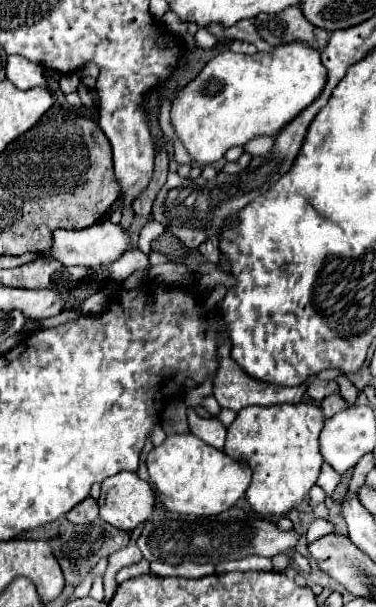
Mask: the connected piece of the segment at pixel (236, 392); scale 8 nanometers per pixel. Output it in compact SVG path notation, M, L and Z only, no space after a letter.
M222 341L218 345L218 369L216 369L216 377L214 377L214 397L220 403L222 409L232 409L232 411L240 411L248 405L260 405L260 407L272 407L272 405L296 405L304 399L306 393L306 385L300 387L276 387L276 385L268 385L256 379L248 379L248 375L244 371L240 371L240 367L232 361L230 357L230 349L232 343L230 341Z

